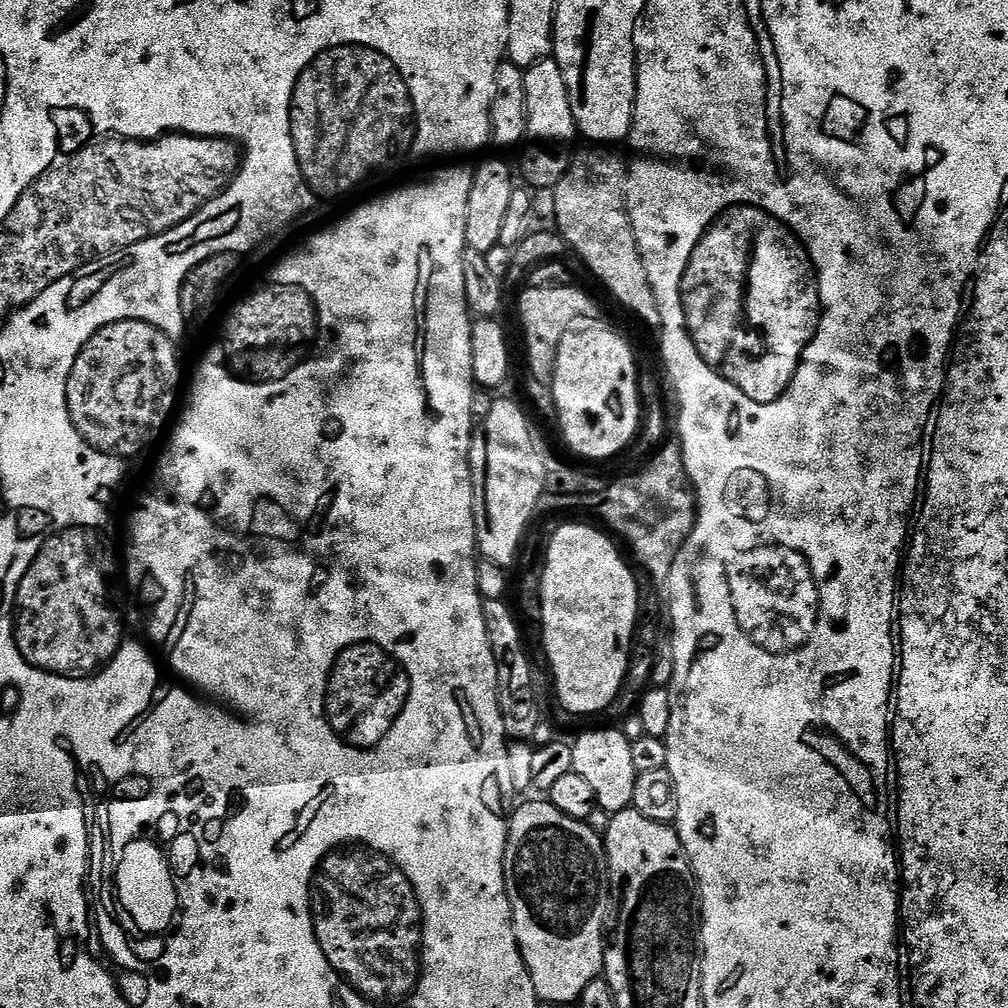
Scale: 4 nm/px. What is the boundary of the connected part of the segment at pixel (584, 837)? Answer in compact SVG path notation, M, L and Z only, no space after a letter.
M543 799L536 800L533 804L524 804L511 813L508 821L508 845L504 855L504 890L508 894L508 901L512 907L512 925L516 931L516 941L520 947L520 953L524 964L528 968L530 978L534 982L534 990L545 1005L548 1004L572 1004L579 1001L580 995L590 982L601 979L604 970L604 953L606 951L606 932L604 927L608 924L608 907L613 907L614 892L608 889L608 876L610 880L610 865L608 855L604 853L604 842L602 836L588 828L583 820L575 820L566 814L562 814Z

